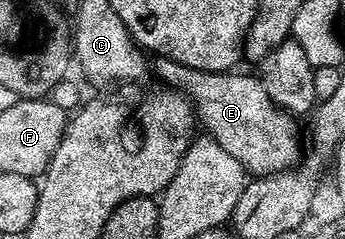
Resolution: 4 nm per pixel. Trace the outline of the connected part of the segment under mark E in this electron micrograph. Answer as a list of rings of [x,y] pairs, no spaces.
[[[157,57],[154,62],[154,65],[153,62],[151,65],[151,73],[154,73],[161,80],[158,82],[184,93],[193,102],[196,116],[203,129],[205,125],[204,132],[217,140],[219,145],[223,147],[223,151],[227,151],[227,155],[235,155],[235,159],[239,159],[239,163],[245,168],[246,174],[279,173],[294,168],[302,160],[303,148],[301,149],[301,141],[297,138],[297,125],[293,122],[296,120],[284,109],[277,108],[271,95],[267,95],[260,76],[248,77],[245,73],[237,73],[238,71],[212,73],[202,69],[192,69],[166,57]]]

